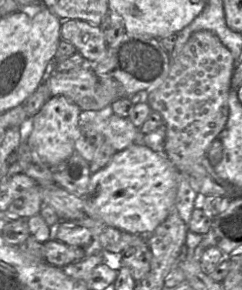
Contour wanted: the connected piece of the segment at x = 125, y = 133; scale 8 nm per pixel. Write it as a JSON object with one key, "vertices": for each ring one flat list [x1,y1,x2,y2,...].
{"vertices":[[110,106,99,111,82,111,81,120,88,121,103,135,116,151,123,150,133,143,143,144,143,136,128,118,115,115]]}

